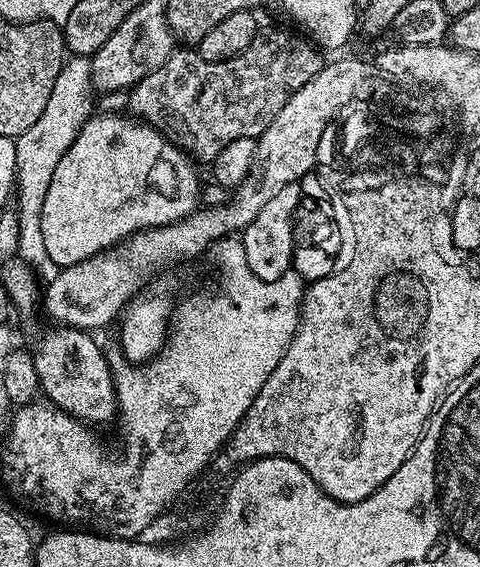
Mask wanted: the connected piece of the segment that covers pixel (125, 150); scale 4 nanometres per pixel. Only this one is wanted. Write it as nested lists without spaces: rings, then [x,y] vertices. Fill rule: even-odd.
[[[98,114],[88,118],[86,124],[79,129],[77,140],[73,140],[69,152],[65,152],[65,156],[61,156],[61,164],[57,164],[57,169],[53,172],[53,181],[49,184],[49,193],[45,195],[45,208],[41,208],[41,236],[45,236],[45,248],[49,252],[49,260],[53,260],[53,264],[60,268],[77,264],[79,260],[89,260],[89,256],[100,254],[103,250],[109,250],[112,246],[119,245],[124,238],[137,233],[138,230],[173,224],[177,220],[186,218],[201,206],[201,179],[199,180],[199,174],[195,171],[196,163],[185,151],[179,150],[169,139],[161,136],[161,132],[157,132],[152,126],[148,126],[134,117],[122,118],[119,114]]]

